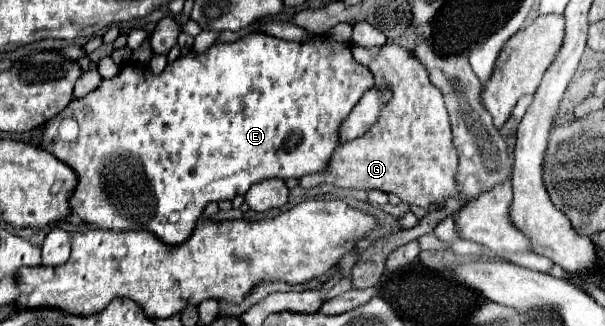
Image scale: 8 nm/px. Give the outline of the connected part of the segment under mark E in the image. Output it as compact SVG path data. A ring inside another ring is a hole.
M254 32L248 36L242 36L234 42L216 42L212 44L206 52L196 54L188 52L186 56L180 56L176 62L168 64L164 72L152 74L148 66L142 64L124 64L118 74L110 80L102 80L96 90L88 92L84 98L72 100L60 114L50 118L44 128L42 128L42 140L40 148L48 150L54 154L60 162L70 166L76 176L78 184L72 190L70 196L70 210L80 216L84 224L96 226L100 230L146 230L152 232L158 240L162 240L168 246L178 246L190 238L190 234L196 228L198 218L202 216L204 208L210 202L220 202L220 200L234 200L238 194L246 194L248 188L260 180L266 178L302 178L306 174L322 172L328 166L328 156L340 146L338 142L338 126L344 116L358 104L358 100L368 92L368 88L374 86L372 72L364 68L360 62L354 60L350 44L328 40L328 36L316 36L316 40L310 42L290 42L290 40L280 40L270 34ZM64 122L74 122L76 130L74 132L62 132L60 126Z

